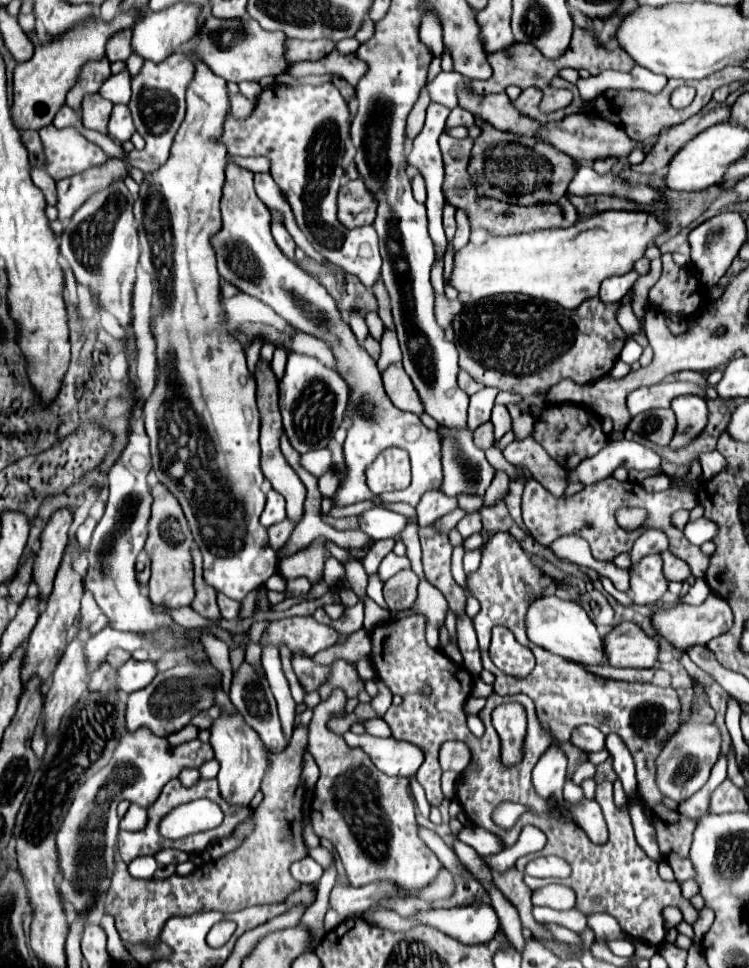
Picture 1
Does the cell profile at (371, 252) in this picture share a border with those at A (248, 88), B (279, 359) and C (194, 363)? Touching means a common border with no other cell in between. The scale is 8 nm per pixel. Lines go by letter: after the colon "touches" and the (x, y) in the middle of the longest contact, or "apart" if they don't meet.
A: touches (258, 95)
B: apart
C: touches (221, 132)

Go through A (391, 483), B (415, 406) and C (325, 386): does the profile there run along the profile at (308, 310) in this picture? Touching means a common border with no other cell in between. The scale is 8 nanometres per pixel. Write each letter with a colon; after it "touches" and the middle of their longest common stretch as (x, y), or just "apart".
A: touches (392, 490)
B: touches (392, 402)
C: touches (349, 396)

